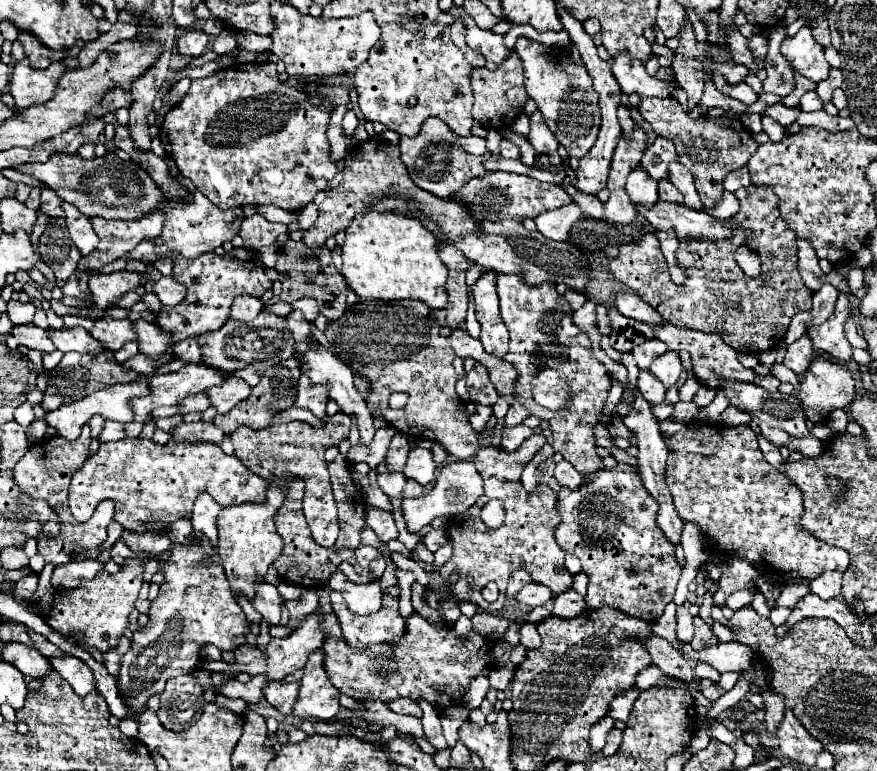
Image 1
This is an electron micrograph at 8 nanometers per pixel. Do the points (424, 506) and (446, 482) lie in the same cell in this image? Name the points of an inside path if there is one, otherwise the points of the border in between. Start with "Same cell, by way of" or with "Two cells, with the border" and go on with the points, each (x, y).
Same cell, by way of (438, 494)

